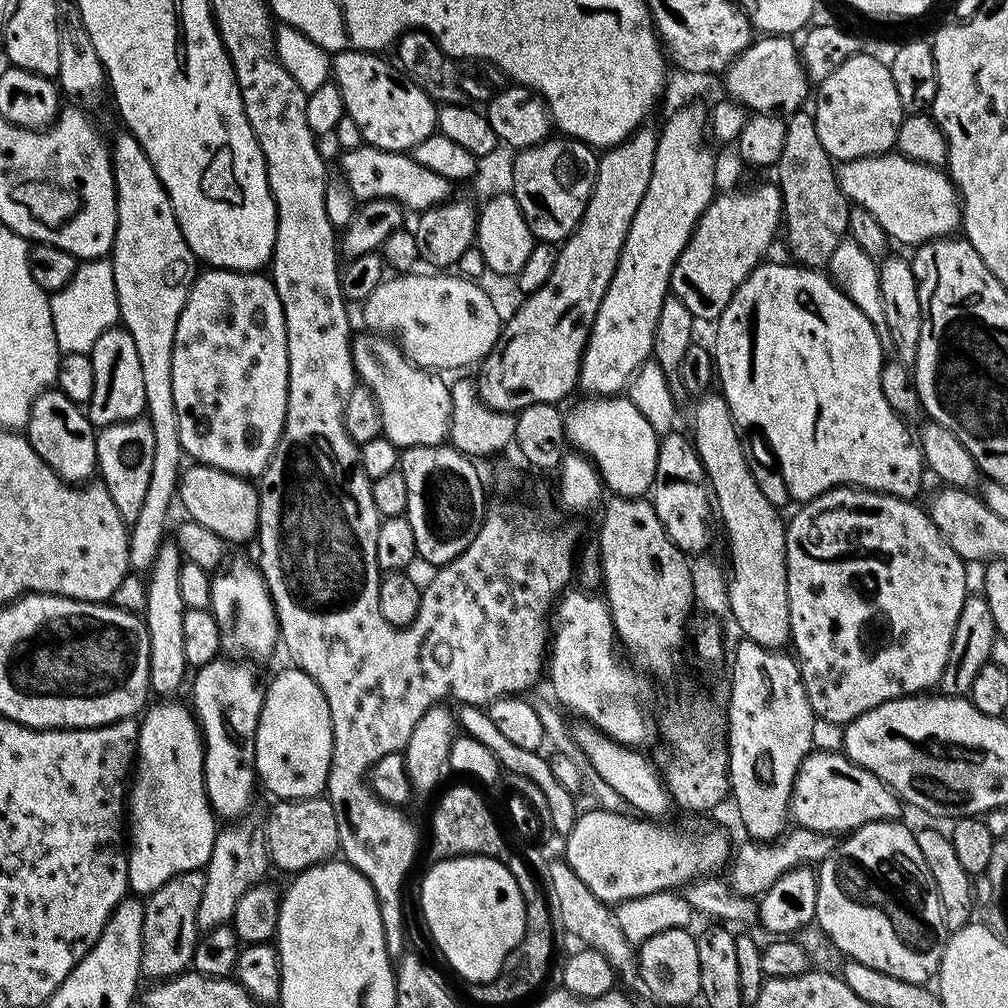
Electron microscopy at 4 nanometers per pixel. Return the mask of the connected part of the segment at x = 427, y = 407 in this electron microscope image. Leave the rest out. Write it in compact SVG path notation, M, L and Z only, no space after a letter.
M360 330L352 337L352 364L356 367L359 383L371 390L372 397L376 400L378 414L380 415L380 430L383 436L390 442L394 442L397 448L403 450L413 448L421 444L444 444L448 434L450 422L450 387L444 384L443 375L427 368L419 368L413 364L403 352L395 339L384 334L377 334L371 330Z

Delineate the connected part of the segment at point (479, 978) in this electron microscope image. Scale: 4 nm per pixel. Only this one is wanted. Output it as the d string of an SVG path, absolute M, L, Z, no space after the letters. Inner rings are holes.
M485 856L438 860L431 867L420 884L420 908L433 942L469 985L490 982L502 970L510 950L518 946L526 926L518 882L506 866Z

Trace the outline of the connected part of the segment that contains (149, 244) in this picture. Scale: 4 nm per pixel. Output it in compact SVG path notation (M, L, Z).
M120 130L110 140L112 173L116 183L116 233L112 243L110 259L114 270L114 290L118 294L119 323L134 338L138 358L142 365L142 383L146 389L146 419L154 430L154 470L150 470L150 486L146 490L146 502L138 518L131 521L128 534L128 563L133 569L151 568L160 545L165 543L164 527L168 524L168 511L172 500L177 499L182 467L180 459L186 453L178 438L178 410L174 410L174 382L172 381L172 355L174 354L174 330L178 330L178 318L182 306L192 289L198 275L198 261L190 250L186 238L176 221L174 206L158 178L142 146L126 130Z

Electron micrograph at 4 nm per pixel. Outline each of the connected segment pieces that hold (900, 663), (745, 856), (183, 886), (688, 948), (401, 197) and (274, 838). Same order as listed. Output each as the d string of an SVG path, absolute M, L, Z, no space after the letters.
M855 486L831 488L820 496L807 501L786 527L786 578L788 593L792 595L790 606L790 630L792 631L791 647L800 665L800 677L806 686L806 698L810 698L810 706L819 719L826 722L846 726L854 718L869 712L879 704L888 700L898 700L901 696L915 696L935 689L942 678L942 670L946 670L946 658L950 658L950 642L954 638L954 626L958 626L958 614L962 614L962 606L970 594L968 588L968 572L964 561L942 538L942 534L934 526L931 515L924 512L912 500L901 500L899 496L888 496L884 492L870 492Z
M792 826L785 831L784 835L777 836L771 842L747 843L742 845L737 852L735 849L731 853L726 880L736 895L759 898L764 895L767 888L774 886L774 882L778 882L778 878L782 878L782 874L786 874L790 869L819 866L836 849L838 836L834 832L815 832Z
M183 872L170 877L157 892L147 897L144 905L144 925L142 926L141 973L149 976L149 981L171 980L172 977L189 971L192 956L198 941L196 915L198 902L202 902L205 873Z
M685 928L660 931L643 941L637 949L637 975L645 988L666 1006L686 1006L699 999L701 970L699 969L696 936Z
M361 146L349 148L343 155L340 160L340 172L345 180L343 183L357 201L395 200L405 210L423 210L442 204L453 195L453 181L442 178L442 174L434 174L434 170L426 170L426 166L418 166L411 155L403 152Z
M323 795L307 796L304 800L275 801L269 812L264 816L264 837L268 847L268 859L273 869L281 868L284 872L299 874L312 868L316 864L327 864L333 859L332 855L340 852L340 839L338 838L338 818L334 818L334 806Z

